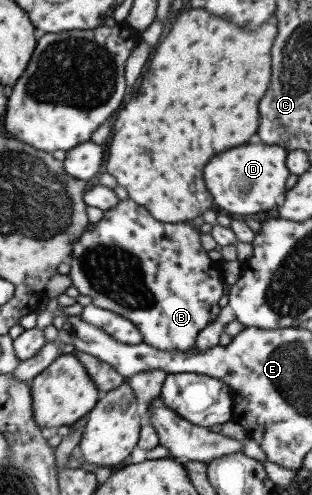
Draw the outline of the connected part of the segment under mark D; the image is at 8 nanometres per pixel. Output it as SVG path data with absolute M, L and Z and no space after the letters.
M249 144L227 149L213 155L203 167L203 181L219 209L225 209L234 218L251 213L275 210L284 200L284 183L290 174L284 164L286 149L278 145Z

